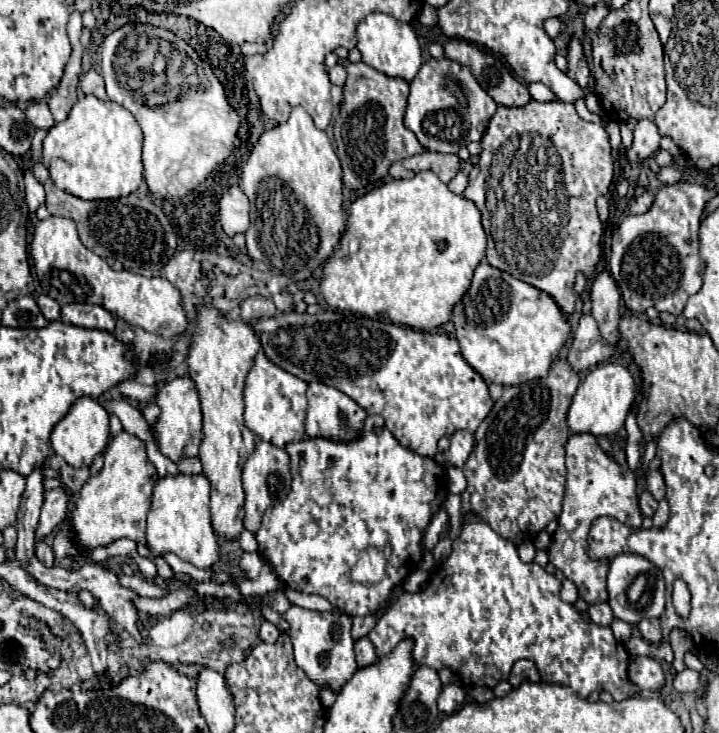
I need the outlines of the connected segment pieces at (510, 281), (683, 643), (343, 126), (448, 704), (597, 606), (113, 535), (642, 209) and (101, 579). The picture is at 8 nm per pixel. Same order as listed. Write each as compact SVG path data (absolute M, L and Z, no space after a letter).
M482 261L472 277L470 289L464 293L464 297L454 305L450 313L450 321L454 323L456 329L456 341L460 343L460 353L464 361L484 377L484 381L508 387L508 385L522 385L526 381L546 377L552 359L558 355L562 345L566 343L570 335L570 325L566 321L566 315L558 309L554 299L528 285L522 283L520 279L490 267L486 261Z
M673 629L670 633L670 644L674 653L672 666L676 672L681 672L685 669L684 655L694 645L692 637L684 630Z
M348 63L346 71L348 71L348 79L344 85L344 105L340 107L340 115L334 121L334 141L336 141L336 151L344 169L344 183L348 185L348 189L362 189L386 177L388 167L394 161L412 157L426 149L424 145L420 145L420 141L416 141L416 135L404 125L404 109L408 101L408 83L404 79L388 77L368 67L366 63Z
M450 683L442 689L442 693L438 697L438 710L450 715L464 705L464 699L466 699L464 687L460 683Z
M594 603L594 605L590 605L588 607L588 615L598 625L610 625L612 619L614 619L612 609L610 609L608 603Z
M122 431L118 433L110 445L106 447L104 467L100 473L92 475L80 489L74 511L70 519L70 527L74 531L74 541L78 545L78 553L72 555L74 561L84 561L94 547L110 545L116 539L128 537L132 541L146 543L146 513L150 509L150 495L156 481L156 469L146 457L144 443Z
M642 193L640 197L634 197L632 201L630 201L630 213L632 215L636 215L636 213L646 213L648 209L650 209L650 205L652 205L652 199L654 199L654 195L650 195L650 193Z
M36 557L30 561L30 565L28 565L28 571L32 573L32 577L36 579L36 581L40 581L42 585L46 585L46 587L52 587L52 589L64 589L64 591L80 591L80 589L86 589L86 591L90 591L92 595L94 595L94 599L96 599L96 605L100 605L100 609L114 621L114 625L118 627L118 629L126 629L130 636L134 638L138 643L143 640L141 633L139 631L140 627L140 617L138 617L138 609L136 609L136 605L134 605L134 599L138 597L132 589L126 589L120 581L118 581L118 575L112 571L112 569L108 569L108 567L104 567L104 565L100 565L100 563L94 563L94 561L86 561L86 565L84 567L80 567L78 571L66 571L66 569L60 569L60 567L44 567Z

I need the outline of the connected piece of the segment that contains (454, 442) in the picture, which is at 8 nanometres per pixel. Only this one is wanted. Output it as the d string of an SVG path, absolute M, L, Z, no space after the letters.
M456 431L450 437L450 447L447 451L447 459L452 465L462 468L472 453L474 447L474 435L468 431Z

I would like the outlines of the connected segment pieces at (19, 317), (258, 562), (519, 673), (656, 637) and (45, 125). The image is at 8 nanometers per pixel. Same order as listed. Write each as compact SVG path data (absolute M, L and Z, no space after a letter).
M30 295L10 301L2 313L2 325L6 327L46 327L48 321L40 313L36 301Z
M246 552L240 558L239 567L247 575L248 579L255 580L262 571L263 563L258 552Z
M528 659L516 661L514 667L512 667L512 673L508 677L508 683L512 685L512 689L520 687L524 681L532 681L532 683L538 683L540 681L540 675L538 675L536 665L532 661L528 661Z
M644 619L638 623L638 631L642 637L654 645L660 645L662 641L662 631L660 631L660 621L658 619Z
M46 99L42 101L36 101L36 103L30 103L26 107L26 117L32 121L34 127L38 129L50 129L54 125L54 119L50 115L50 109L46 105Z

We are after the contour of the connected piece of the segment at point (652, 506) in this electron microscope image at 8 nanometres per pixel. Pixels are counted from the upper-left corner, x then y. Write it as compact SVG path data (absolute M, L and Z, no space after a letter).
M642 491L642 493L638 495L638 501L640 501L640 511L642 511L644 515L652 517L654 511L656 511L656 507L658 507L658 501L650 495L650 491Z

